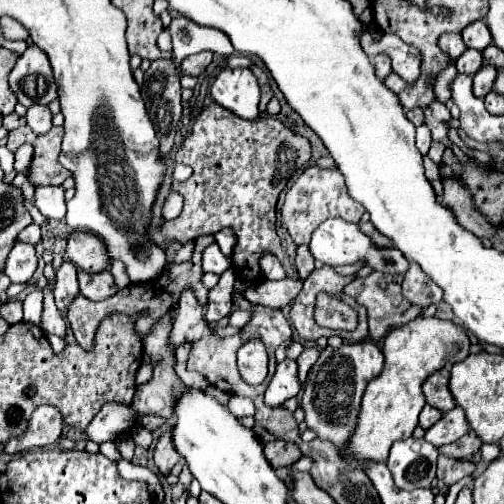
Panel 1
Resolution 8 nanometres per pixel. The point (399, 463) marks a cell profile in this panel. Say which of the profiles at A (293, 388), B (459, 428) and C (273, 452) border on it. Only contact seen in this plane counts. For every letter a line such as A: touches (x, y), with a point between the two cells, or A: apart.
A: apart
B: touches (430, 443)
C: apart

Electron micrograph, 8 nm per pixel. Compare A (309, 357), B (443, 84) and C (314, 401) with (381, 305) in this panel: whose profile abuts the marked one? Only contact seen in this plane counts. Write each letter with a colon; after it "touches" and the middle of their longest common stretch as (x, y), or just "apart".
A: apart
B: apart
C: touches (372, 340)

